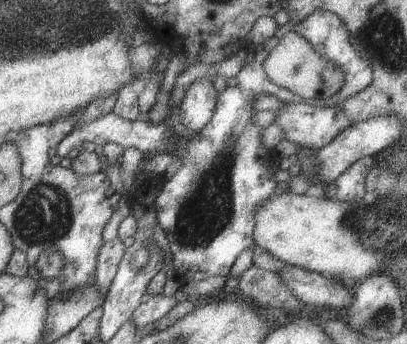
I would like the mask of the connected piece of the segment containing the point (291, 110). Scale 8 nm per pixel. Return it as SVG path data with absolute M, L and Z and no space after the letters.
M306 102L291 104L283 103L281 109L275 111L274 123L283 132L283 139L299 146L306 146L319 150L332 141L340 131L346 129L351 121L338 106L313 106Z

